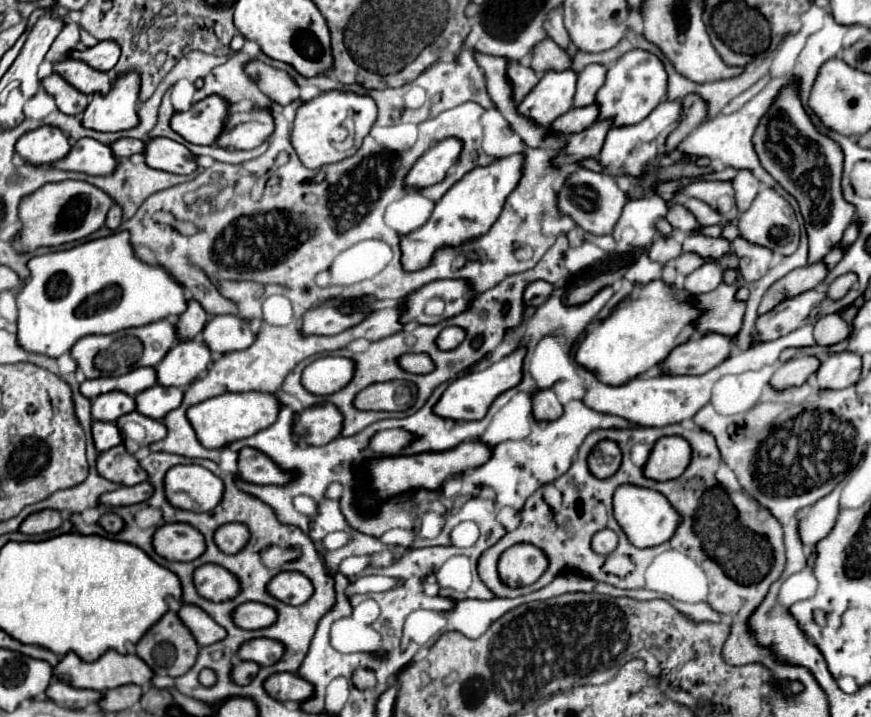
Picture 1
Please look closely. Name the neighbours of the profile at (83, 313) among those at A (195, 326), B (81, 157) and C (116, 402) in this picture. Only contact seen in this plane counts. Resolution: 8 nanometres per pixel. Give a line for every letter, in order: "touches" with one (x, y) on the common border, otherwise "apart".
A: touches (184, 310)
B: apart
C: apart

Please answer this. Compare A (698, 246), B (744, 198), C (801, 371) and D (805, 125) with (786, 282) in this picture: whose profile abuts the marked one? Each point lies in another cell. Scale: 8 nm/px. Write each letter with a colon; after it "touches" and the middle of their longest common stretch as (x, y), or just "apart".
A: apart
B: apart
C: apart
D: touches (814, 262)

